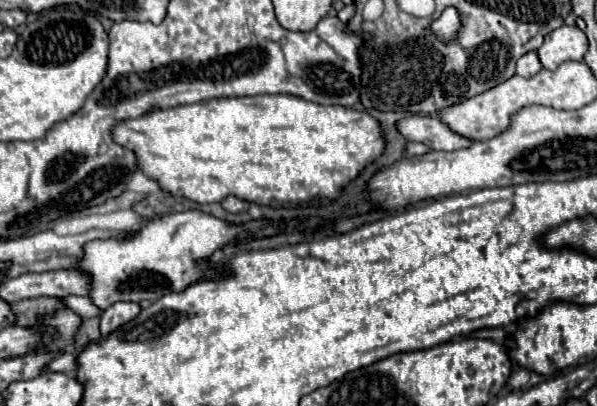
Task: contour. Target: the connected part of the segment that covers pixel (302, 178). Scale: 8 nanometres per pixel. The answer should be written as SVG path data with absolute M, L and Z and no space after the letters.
M285 94L215 98L153 110L145 116L117 122L113 126L113 142L129 148L137 156L139 172L153 178L161 190L199 204L221 202L227 196L257 204L271 204L271 198L281 204L307 202L313 198L333 200L351 178L383 152L383 132L379 122L367 112L343 106L321 106Z

